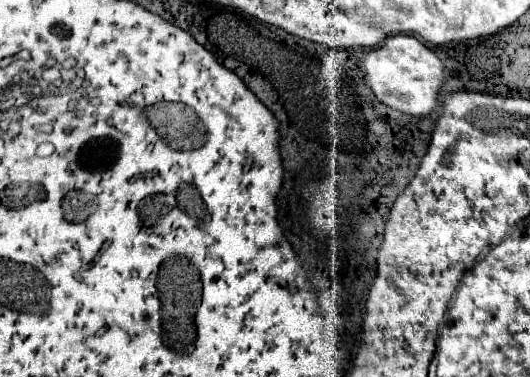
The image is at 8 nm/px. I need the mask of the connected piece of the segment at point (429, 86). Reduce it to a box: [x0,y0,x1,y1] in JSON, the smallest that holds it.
[362,35,444,115]

